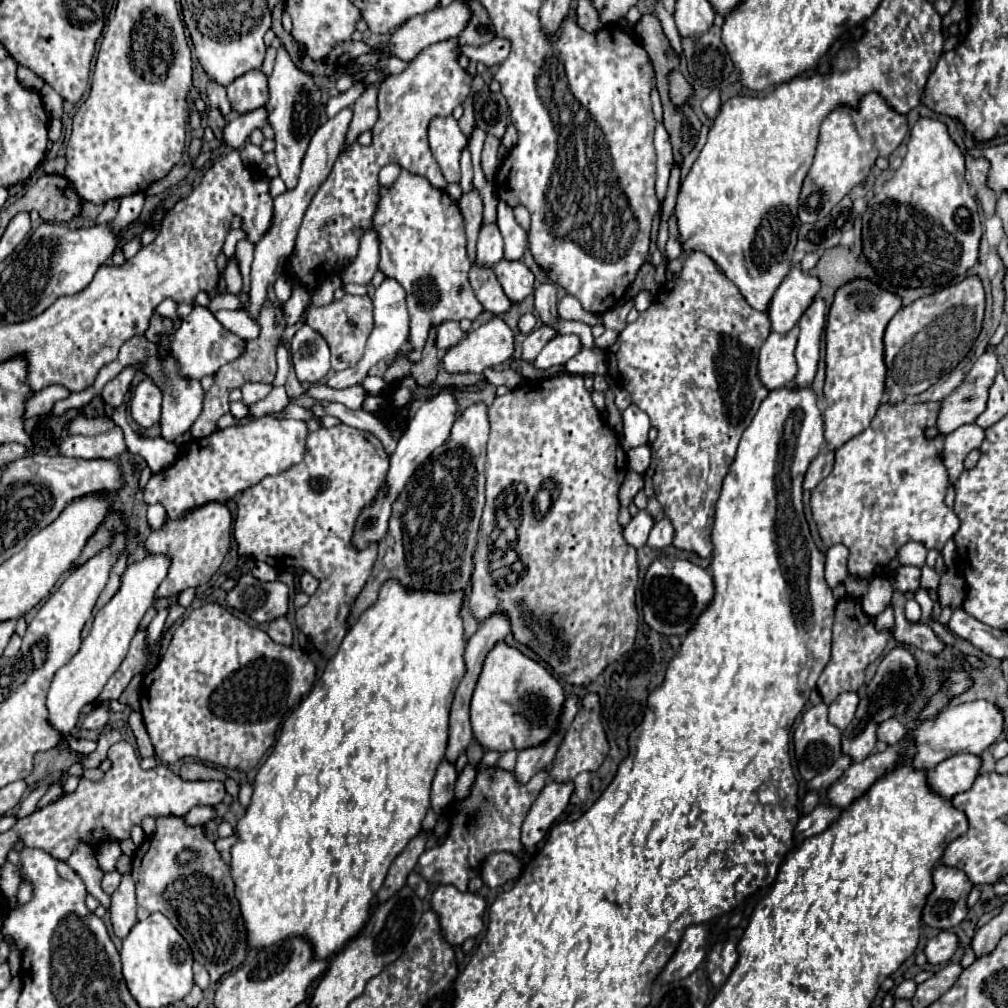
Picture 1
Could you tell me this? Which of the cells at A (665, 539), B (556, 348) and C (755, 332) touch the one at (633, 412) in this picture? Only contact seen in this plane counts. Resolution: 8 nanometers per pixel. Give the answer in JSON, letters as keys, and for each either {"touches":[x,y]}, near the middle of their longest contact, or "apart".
{"A":"apart","B":"apart","C":{"touches":[644,412]}}

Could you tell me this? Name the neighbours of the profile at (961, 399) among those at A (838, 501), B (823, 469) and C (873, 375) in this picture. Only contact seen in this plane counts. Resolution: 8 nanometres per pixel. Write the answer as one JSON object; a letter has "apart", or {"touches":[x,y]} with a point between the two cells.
{"A":{"touches":[937,414]},"B":"apart","C":"apart"}

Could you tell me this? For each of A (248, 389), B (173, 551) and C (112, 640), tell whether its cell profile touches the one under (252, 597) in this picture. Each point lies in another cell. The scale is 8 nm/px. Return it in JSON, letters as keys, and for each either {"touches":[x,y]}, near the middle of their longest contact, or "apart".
{"A":"apart","B":"apart","C":"apart"}

